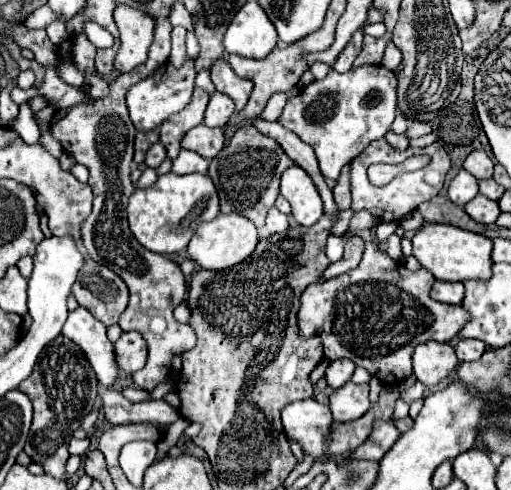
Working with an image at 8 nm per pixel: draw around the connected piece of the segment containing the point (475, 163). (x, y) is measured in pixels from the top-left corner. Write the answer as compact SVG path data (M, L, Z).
M472 151L464 161L464 169L470 171L476 179L488 179L488 177L492 177L494 163L486 155L486 151Z

